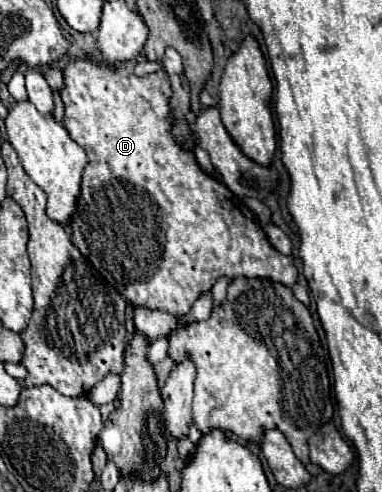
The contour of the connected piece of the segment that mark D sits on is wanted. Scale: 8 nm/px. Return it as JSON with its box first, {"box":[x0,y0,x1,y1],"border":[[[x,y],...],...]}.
{"box":[60,60,298,316],"border":[[[76,60],[76,62],[70,62],[64,68],[64,78],[66,78],[66,88],[60,92],[60,96],[64,100],[64,108],[66,108],[64,128],[68,130],[70,138],[74,142],[78,142],[86,150],[88,160],[90,160],[88,166],[86,166],[86,170],[84,170],[84,176],[82,176],[82,194],[80,194],[80,200],[78,200],[78,208],[76,208],[76,214],[74,214],[68,230],[70,230],[70,236],[72,236],[72,242],[76,244],[76,248],[94,264],[94,268],[128,302],[132,302],[134,306],[138,304],[138,306],[148,306],[148,308],[160,308],[160,310],[170,312],[170,314],[180,314],[182,316],[182,314],[188,314],[190,308],[192,308],[192,304],[194,304],[194,300],[198,300],[200,294],[210,292],[210,288],[214,286],[214,282],[218,278],[222,278],[222,276],[226,276],[228,280],[242,278],[242,276],[246,276],[246,278],[272,278],[274,282],[280,282],[280,284],[284,284],[288,288],[292,288],[296,284],[298,270],[294,266],[292,256],[284,256],[276,248],[272,248],[272,244],[268,242],[268,238],[266,238],[260,222],[258,220],[254,222],[252,210],[248,210],[222,182],[218,182],[212,176],[208,176],[196,164],[194,152],[182,148],[182,144],[174,138],[174,134],[172,134],[172,108],[170,108],[172,88],[170,88],[170,82],[168,82],[168,74],[164,70],[152,72],[152,74],[148,74],[144,78],[138,78],[134,74],[122,78],[114,70],[102,68],[96,62],[92,62],[92,60]]]}

